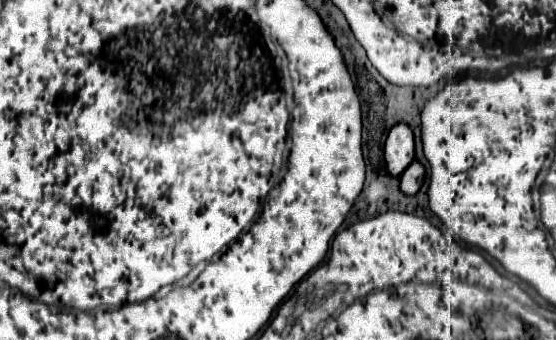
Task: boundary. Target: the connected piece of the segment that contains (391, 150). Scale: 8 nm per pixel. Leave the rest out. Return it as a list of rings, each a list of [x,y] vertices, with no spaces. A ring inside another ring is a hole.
[[[407,123],[393,125],[385,141],[387,171],[399,177],[411,165],[413,159],[415,159],[415,139],[413,139],[411,127]]]

